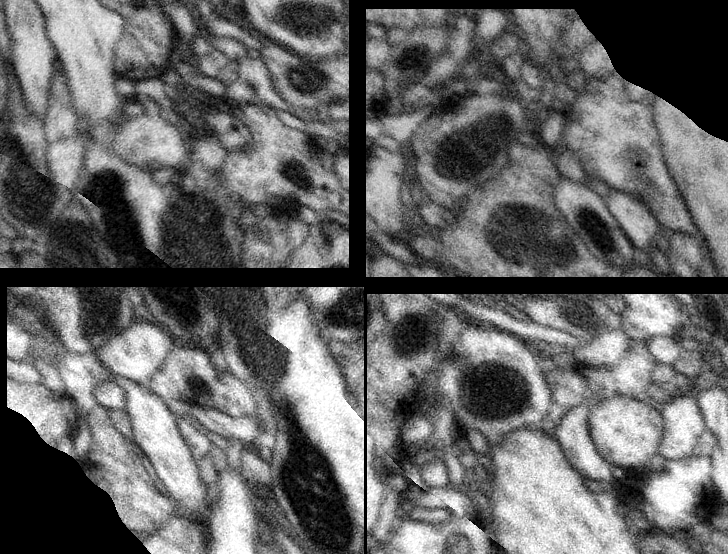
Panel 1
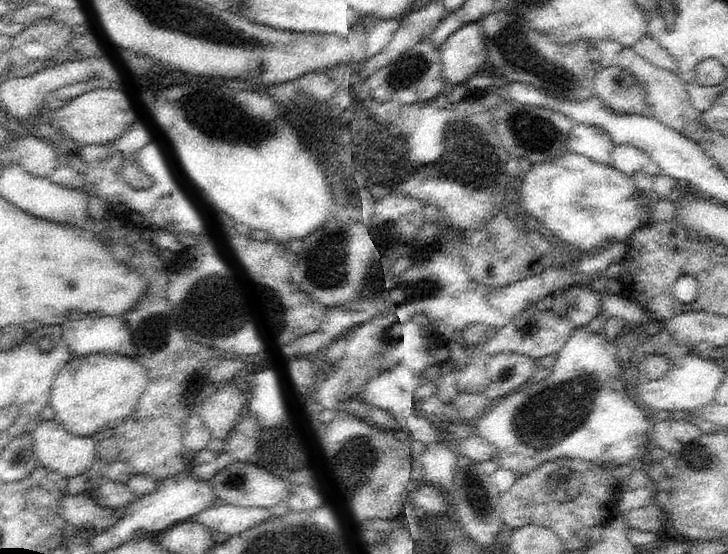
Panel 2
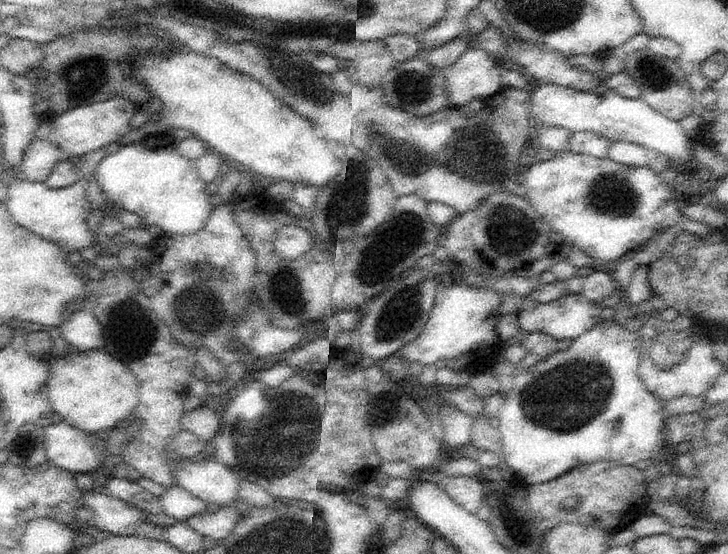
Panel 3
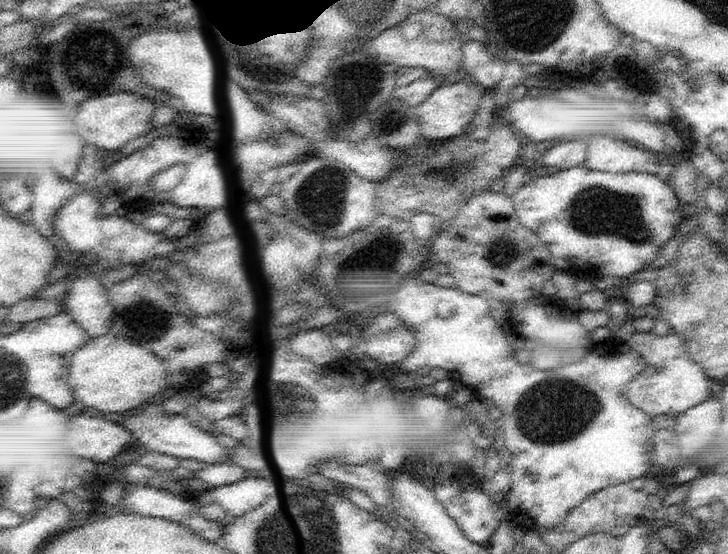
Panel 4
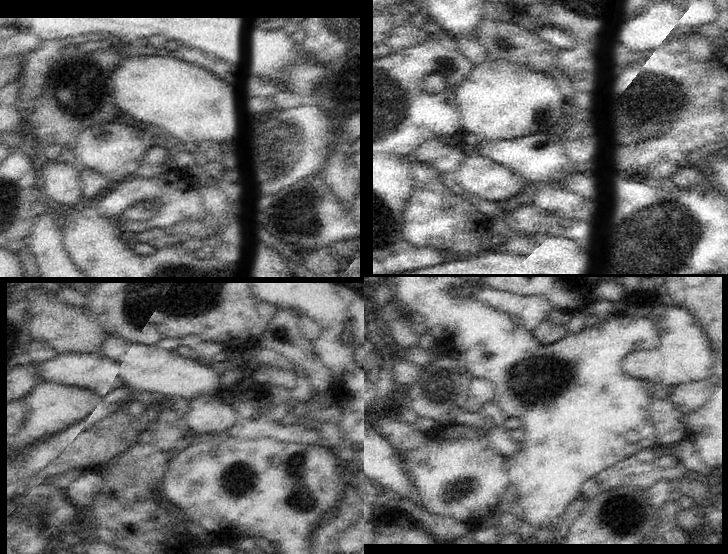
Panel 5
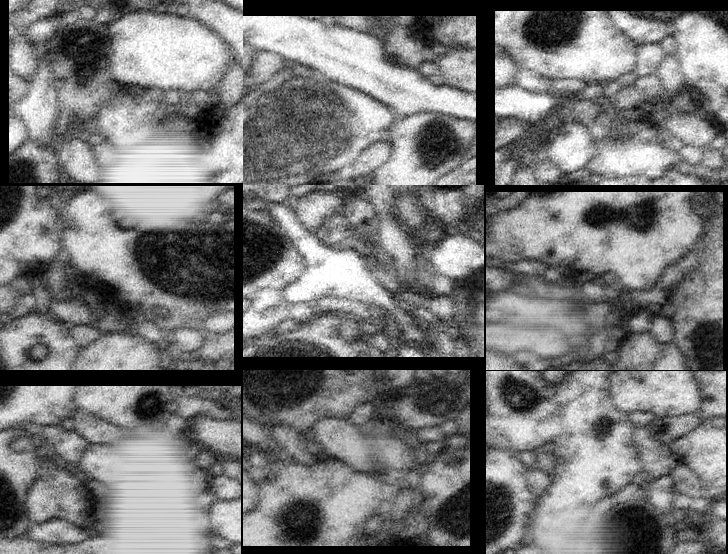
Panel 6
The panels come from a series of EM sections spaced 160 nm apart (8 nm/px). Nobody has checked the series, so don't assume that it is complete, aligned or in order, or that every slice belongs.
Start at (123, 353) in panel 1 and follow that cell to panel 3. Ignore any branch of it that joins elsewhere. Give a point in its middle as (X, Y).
(476, 75)

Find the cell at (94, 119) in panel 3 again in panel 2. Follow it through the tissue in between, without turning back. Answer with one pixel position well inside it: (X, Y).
(100, 117)

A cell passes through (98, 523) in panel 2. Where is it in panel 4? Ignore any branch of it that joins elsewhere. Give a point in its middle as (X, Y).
(146, 500)

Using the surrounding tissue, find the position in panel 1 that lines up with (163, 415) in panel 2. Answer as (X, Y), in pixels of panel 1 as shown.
(603, 365)

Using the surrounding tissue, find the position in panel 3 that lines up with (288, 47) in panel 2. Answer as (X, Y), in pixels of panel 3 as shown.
(287, 35)

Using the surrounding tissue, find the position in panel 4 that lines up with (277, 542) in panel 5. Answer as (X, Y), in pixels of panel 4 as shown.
(629, 277)

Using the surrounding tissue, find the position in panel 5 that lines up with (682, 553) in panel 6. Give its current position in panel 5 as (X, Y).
(688, 528)

